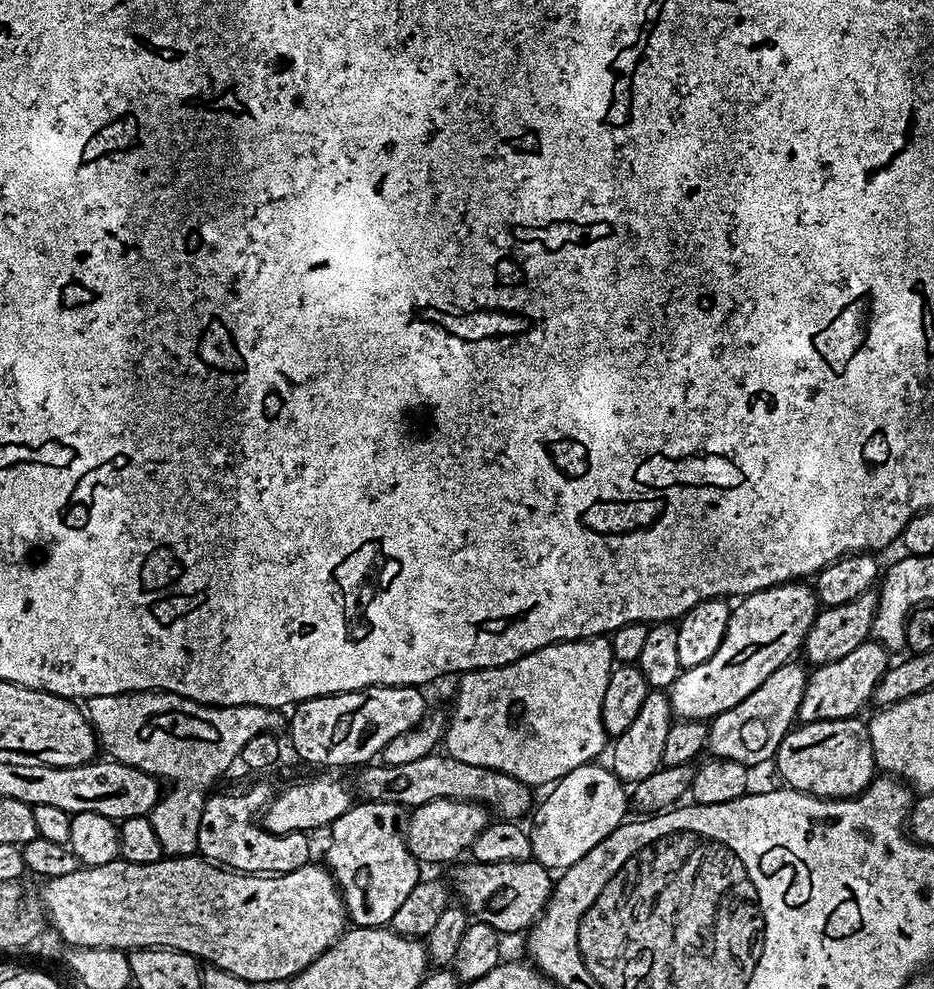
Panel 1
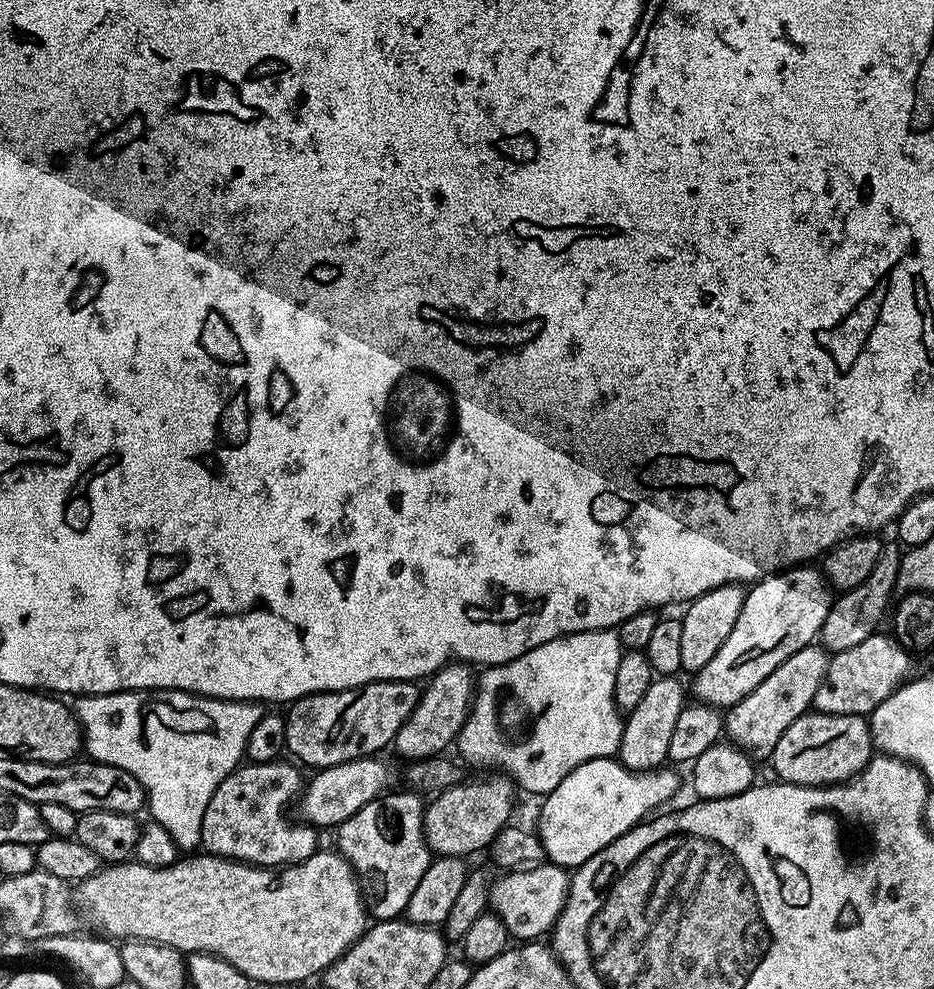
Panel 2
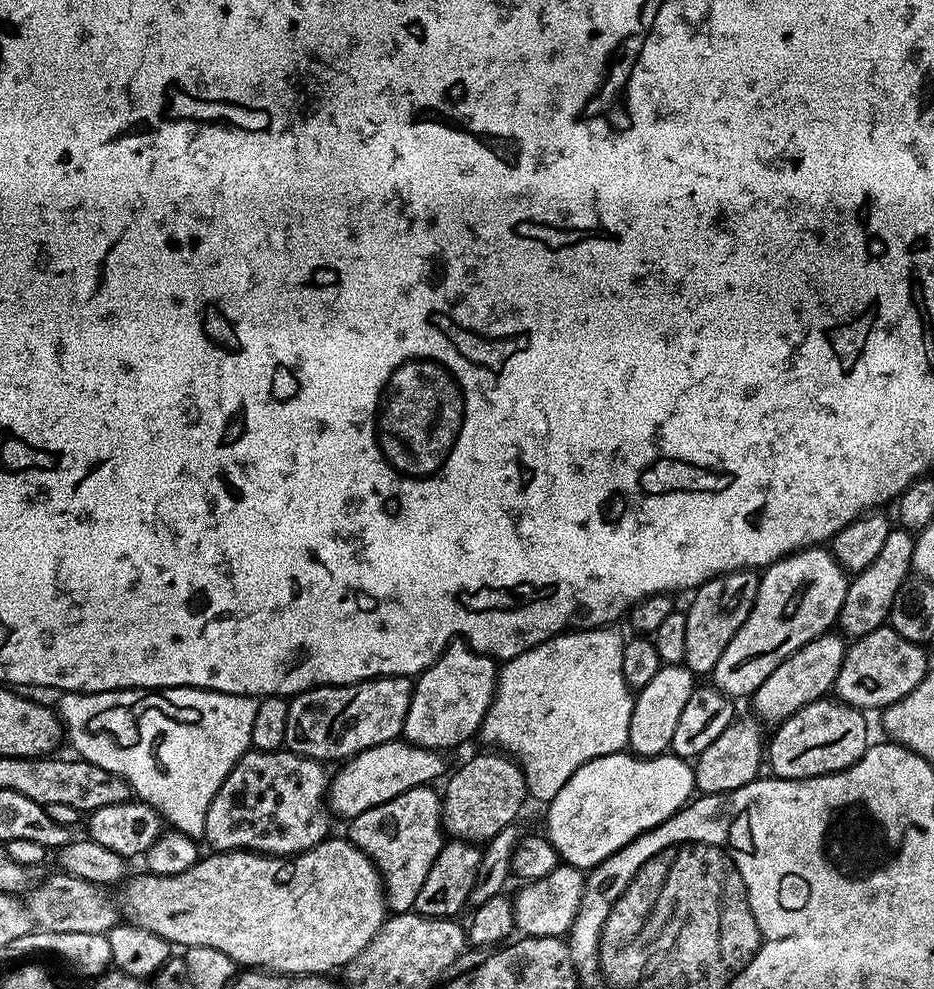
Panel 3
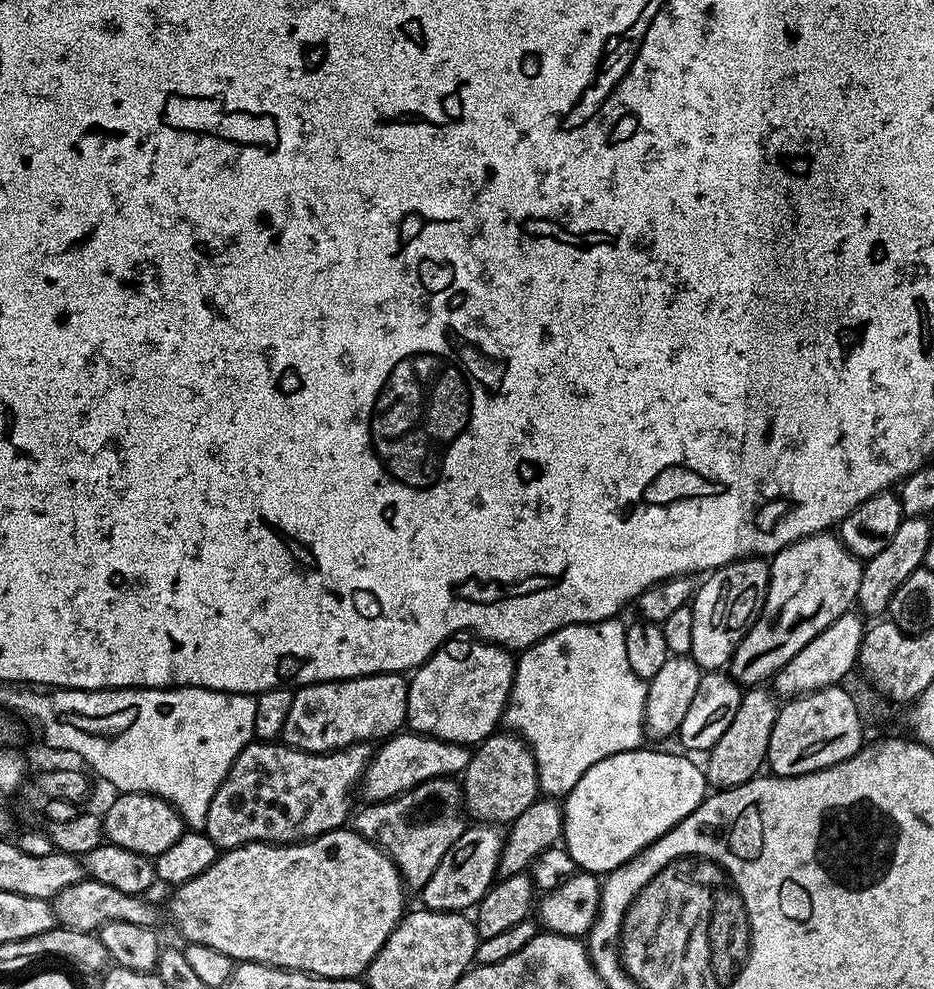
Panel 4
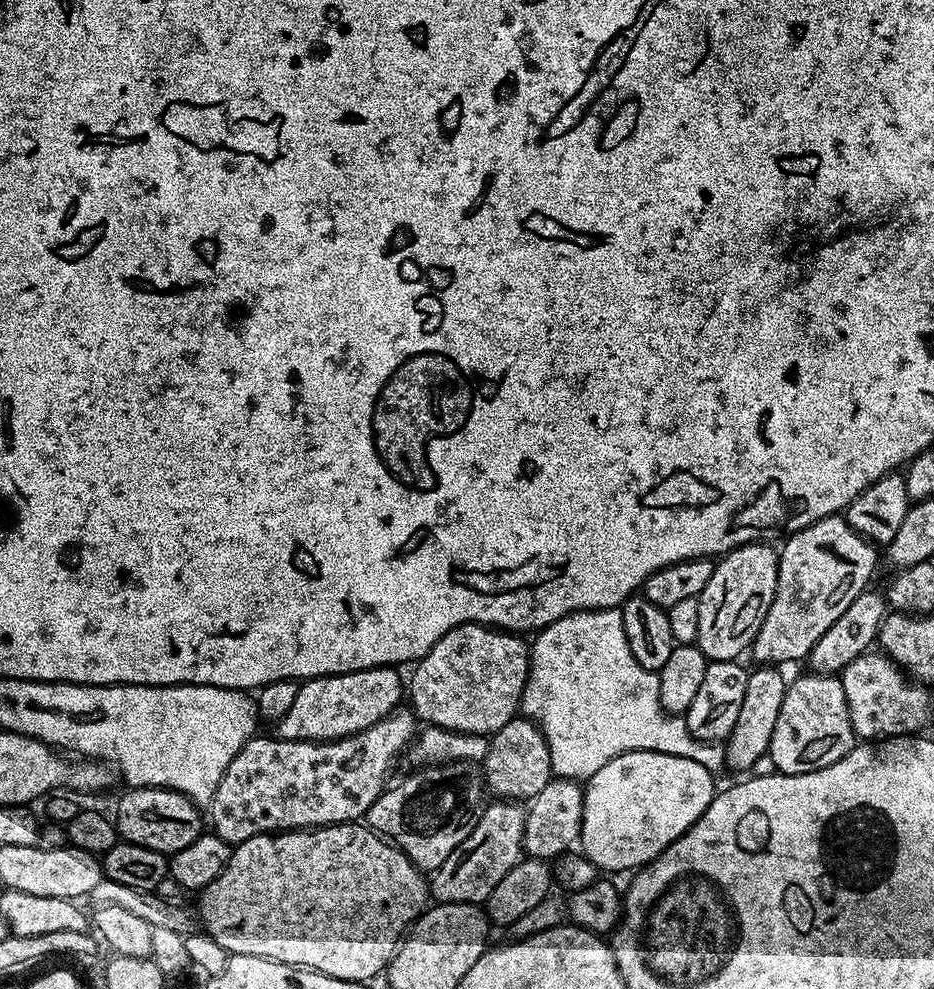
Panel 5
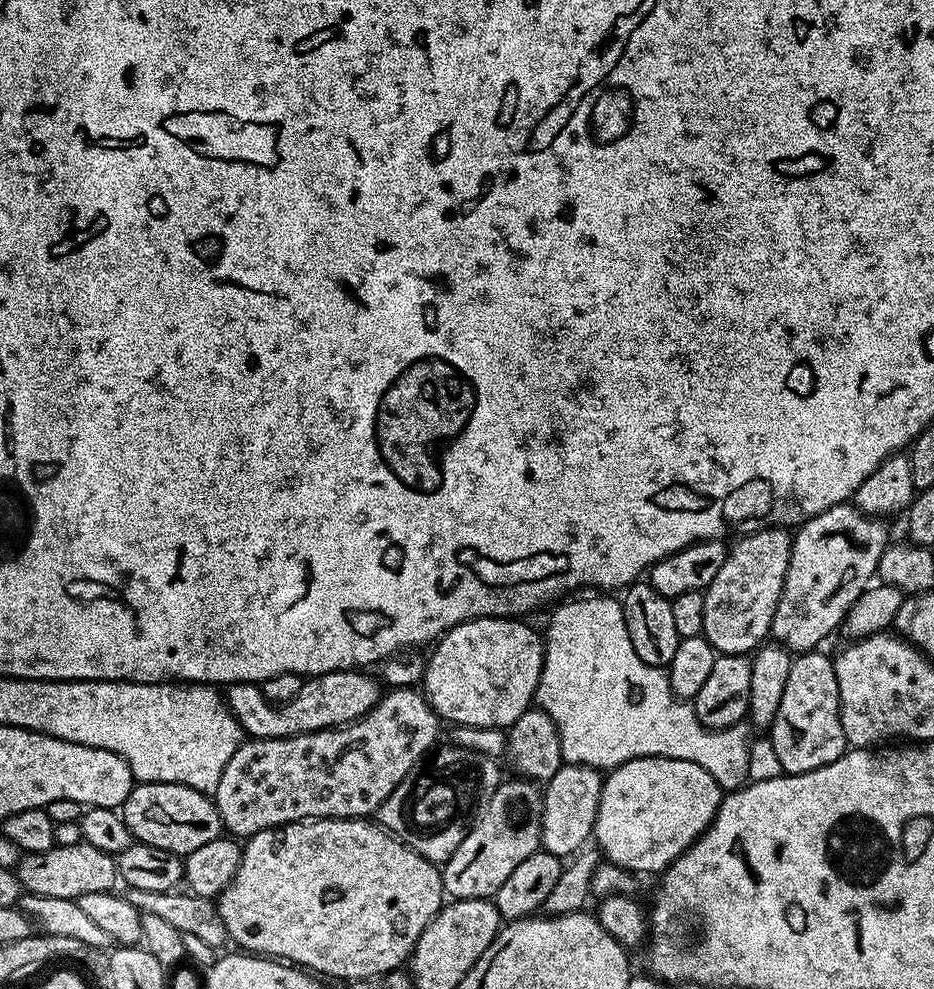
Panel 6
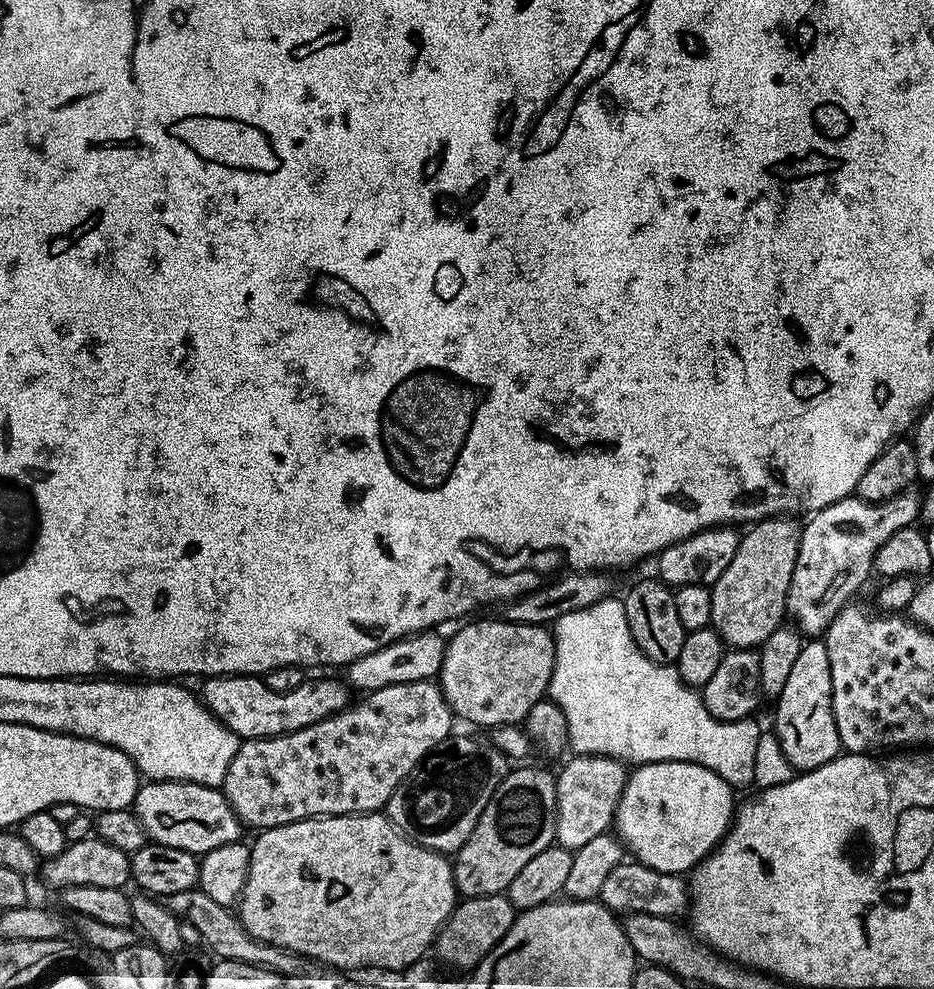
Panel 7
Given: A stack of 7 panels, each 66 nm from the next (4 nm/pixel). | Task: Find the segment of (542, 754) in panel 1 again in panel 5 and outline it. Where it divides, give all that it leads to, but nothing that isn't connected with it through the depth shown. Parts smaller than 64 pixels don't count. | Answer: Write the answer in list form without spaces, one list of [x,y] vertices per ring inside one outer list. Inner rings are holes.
[[[603,608],[593,612],[571,612],[550,626],[539,629],[530,644],[528,677],[522,690],[520,712],[535,720],[550,746],[553,773],[561,780],[586,782],[606,762],[627,752],[661,752],[690,758],[713,774],[725,767],[724,750],[719,743],[696,740],[686,726],[683,715],[666,712],[660,701],[659,675],[642,666],[630,654],[620,608]]]

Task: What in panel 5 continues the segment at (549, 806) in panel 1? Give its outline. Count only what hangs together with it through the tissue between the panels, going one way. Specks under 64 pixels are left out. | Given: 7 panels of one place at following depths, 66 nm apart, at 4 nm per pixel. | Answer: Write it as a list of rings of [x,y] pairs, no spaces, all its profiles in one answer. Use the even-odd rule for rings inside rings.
[[[627,752],[602,766],[598,774],[591,776],[583,785],[584,805],[580,823],[579,847],[589,862],[597,869],[608,872],[624,872],[627,868],[639,870],[649,864],[658,854],[669,848],[682,833],[690,830],[698,818],[710,806],[718,791],[713,773],[690,758],[661,752]]]

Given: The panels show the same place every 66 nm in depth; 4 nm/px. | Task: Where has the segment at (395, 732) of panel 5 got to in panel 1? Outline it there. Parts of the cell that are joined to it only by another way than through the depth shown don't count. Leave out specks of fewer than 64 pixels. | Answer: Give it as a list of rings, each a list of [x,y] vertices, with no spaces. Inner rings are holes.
[[[252,784],[245,792],[209,795],[198,817],[196,852],[212,864],[251,876],[285,876],[290,870],[309,864],[313,859],[312,844],[305,833],[270,834],[263,824],[256,821],[273,795],[274,788],[268,784]]]

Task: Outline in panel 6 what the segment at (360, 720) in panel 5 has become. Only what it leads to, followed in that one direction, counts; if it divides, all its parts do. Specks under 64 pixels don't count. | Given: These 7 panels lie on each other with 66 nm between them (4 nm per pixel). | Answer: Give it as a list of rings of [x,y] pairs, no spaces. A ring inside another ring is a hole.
[[[349,670],[346,672],[327,672],[321,676],[310,676],[305,679],[302,690],[290,698],[285,704],[271,704],[264,697],[263,691],[254,684],[229,684],[226,688],[226,703],[234,718],[240,723],[249,737],[258,740],[270,738],[286,738],[298,734],[310,734],[323,728],[335,728],[341,724],[349,724],[352,720],[361,720],[371,708],[380,703],[382,684],[375,675],[367,676],[364,670]]]

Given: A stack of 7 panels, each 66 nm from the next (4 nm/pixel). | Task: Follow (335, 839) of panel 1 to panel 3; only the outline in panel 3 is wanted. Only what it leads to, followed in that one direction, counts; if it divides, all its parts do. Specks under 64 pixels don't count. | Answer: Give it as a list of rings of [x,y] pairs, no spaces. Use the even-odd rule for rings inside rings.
[[[425,786],[406,790],[382,806],[358,814],[347,825],[347,839],[372,859],[382,877],[384,898],[393,913],[410,912],[416,907],[418,890],[434,866],[434,858],[444,849],[446,833],[442,827],[442,796],[435,787]]]

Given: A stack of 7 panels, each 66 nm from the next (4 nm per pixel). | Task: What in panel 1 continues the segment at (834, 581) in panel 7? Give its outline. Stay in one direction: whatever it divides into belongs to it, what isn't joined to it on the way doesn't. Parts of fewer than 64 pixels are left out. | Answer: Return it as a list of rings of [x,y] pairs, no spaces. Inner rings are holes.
[[[789,582],[779,584],[773,588],[767,588],[761,592],[755,592],[743,597],[740,605],[735,605],[730,614],[730,622],[726,626],[726,634],[722,638],[722,646],[714,650],[714,655],[706,658],[702,666],[694,666],[681,671],[678,679],[674,681],[670,689],[673,713],[681,720],[702,720],[711,721],[712,717],[730,710],[730,706],[738,706],[742,698],[750,698],[774,670],[778,670],[784,664],[793,659],[792,656],[801,651],[804,647],[804,639],[814,622],[818,611],[818,601],[815,591],[808,588],[804,582]]]

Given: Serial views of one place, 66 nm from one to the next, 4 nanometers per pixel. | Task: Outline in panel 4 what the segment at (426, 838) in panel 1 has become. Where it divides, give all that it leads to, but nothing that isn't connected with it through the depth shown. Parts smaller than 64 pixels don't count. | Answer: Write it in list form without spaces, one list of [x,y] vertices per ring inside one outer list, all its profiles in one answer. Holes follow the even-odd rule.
[[[500,730],[475,745],[470,766],[466,766],[462,774],[462,799],[467,815],[473,816],[473,821],[507,826],[540,795],[534,754],[519,736]]]

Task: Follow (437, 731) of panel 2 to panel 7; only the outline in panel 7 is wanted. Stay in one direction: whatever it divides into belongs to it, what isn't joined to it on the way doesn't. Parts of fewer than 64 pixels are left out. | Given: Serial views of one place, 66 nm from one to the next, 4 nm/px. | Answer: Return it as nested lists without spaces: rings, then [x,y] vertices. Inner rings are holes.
[[[503,618],[463,624],[452,637],[447,637],[438,677],[442,694],[453,713],[459,719],[461,716],[472,724],[481,724],[485,730],[527,721],[532,707],[545,699],[548,683],[554,674],[556,641],[552,639],[551,631],[542,624],[515,624]]]

